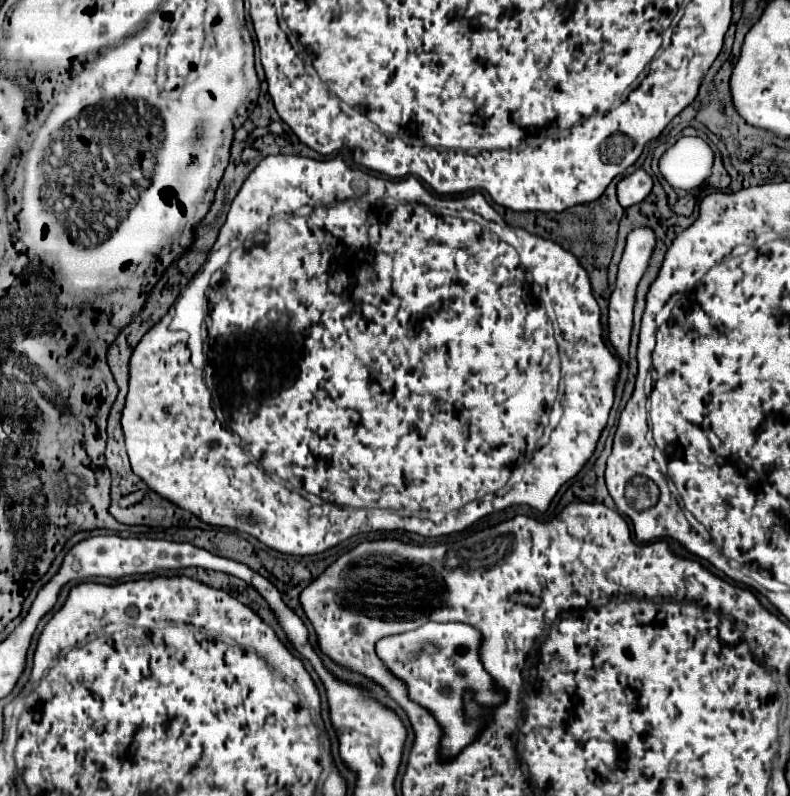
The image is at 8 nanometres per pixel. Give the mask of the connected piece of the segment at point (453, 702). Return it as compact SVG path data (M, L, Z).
M425 623L415 631L389 635L375 643L377 657L389 667L391 675L403 679L409 699L425 707L433 719L437 719L443 733L439 741L439 755L443 759L459 755L459 751L477 739L479 729L485 727L485 719L467 719L463 701L465 691L471 691L477 705L485 709L505 703L505 691L495 687L493 677L481 663L481 643L481 633L465 623Z

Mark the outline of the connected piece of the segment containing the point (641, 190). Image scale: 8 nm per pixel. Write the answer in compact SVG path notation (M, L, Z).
M637 169L635 173L631 173L629 177L625 177L617 183L617 199L619 199L621 207L627 209L631 205L641 203L649 195L651 187L653 187L651 177L643 169Z

